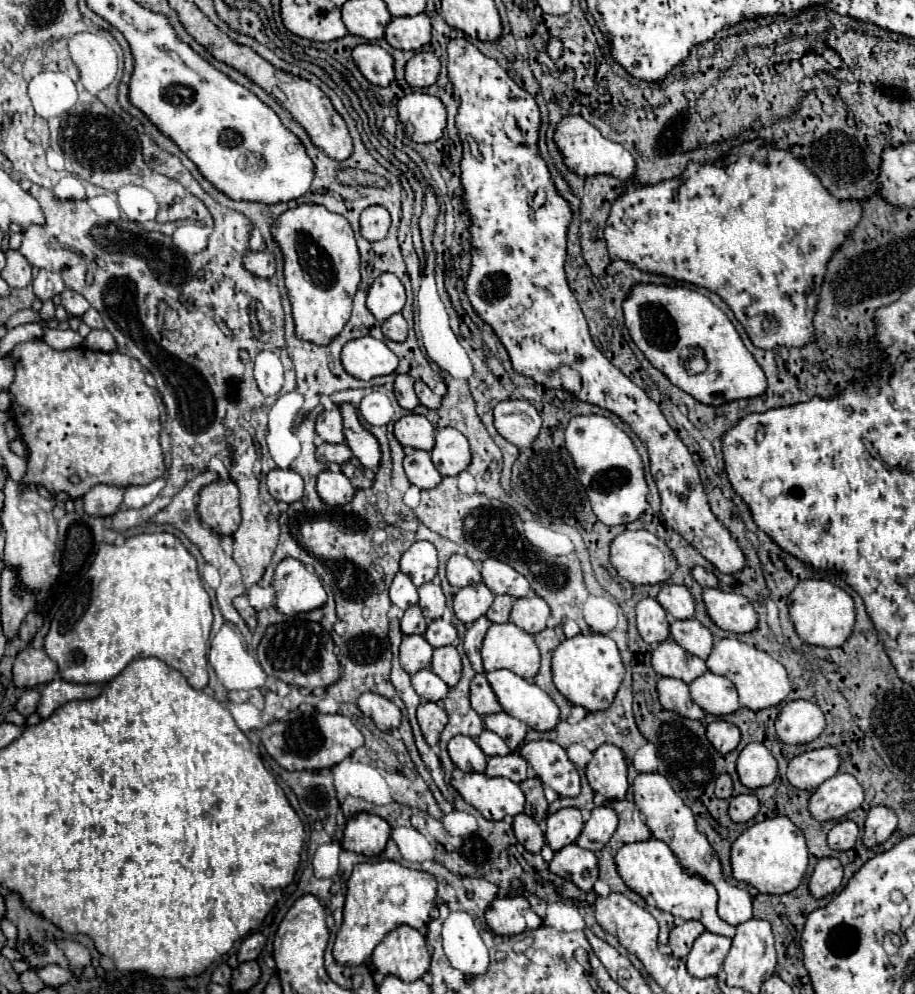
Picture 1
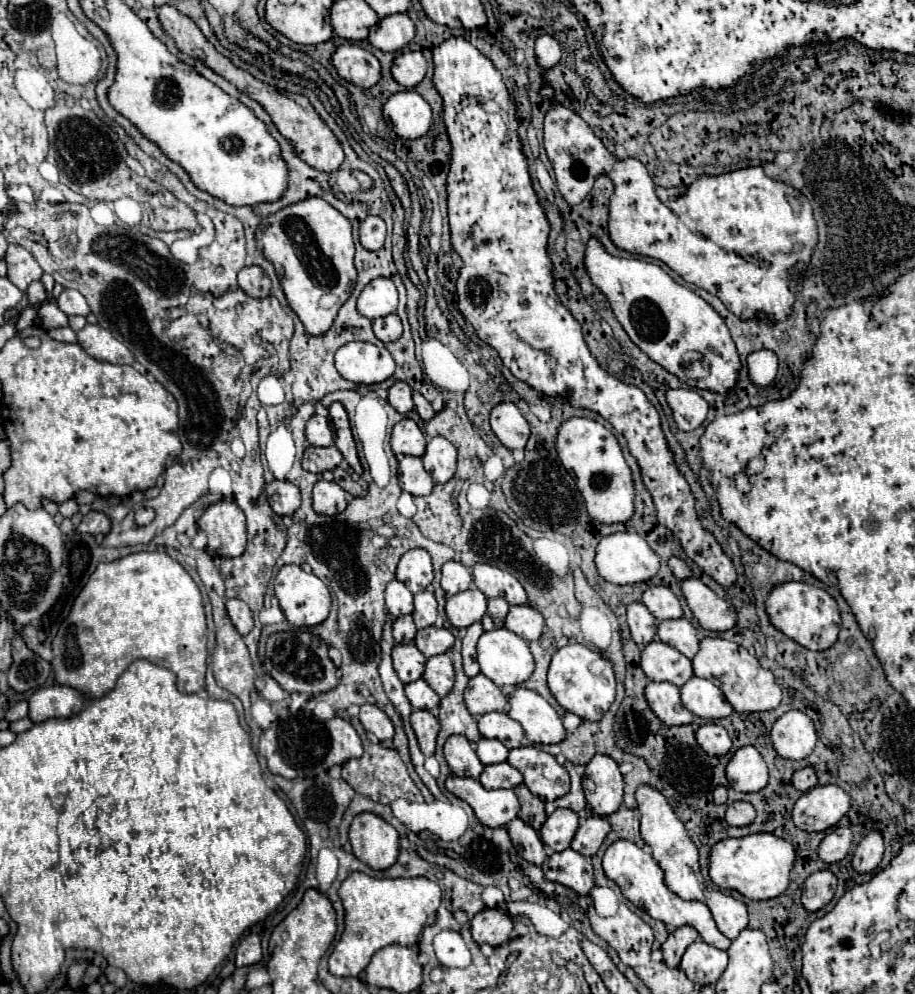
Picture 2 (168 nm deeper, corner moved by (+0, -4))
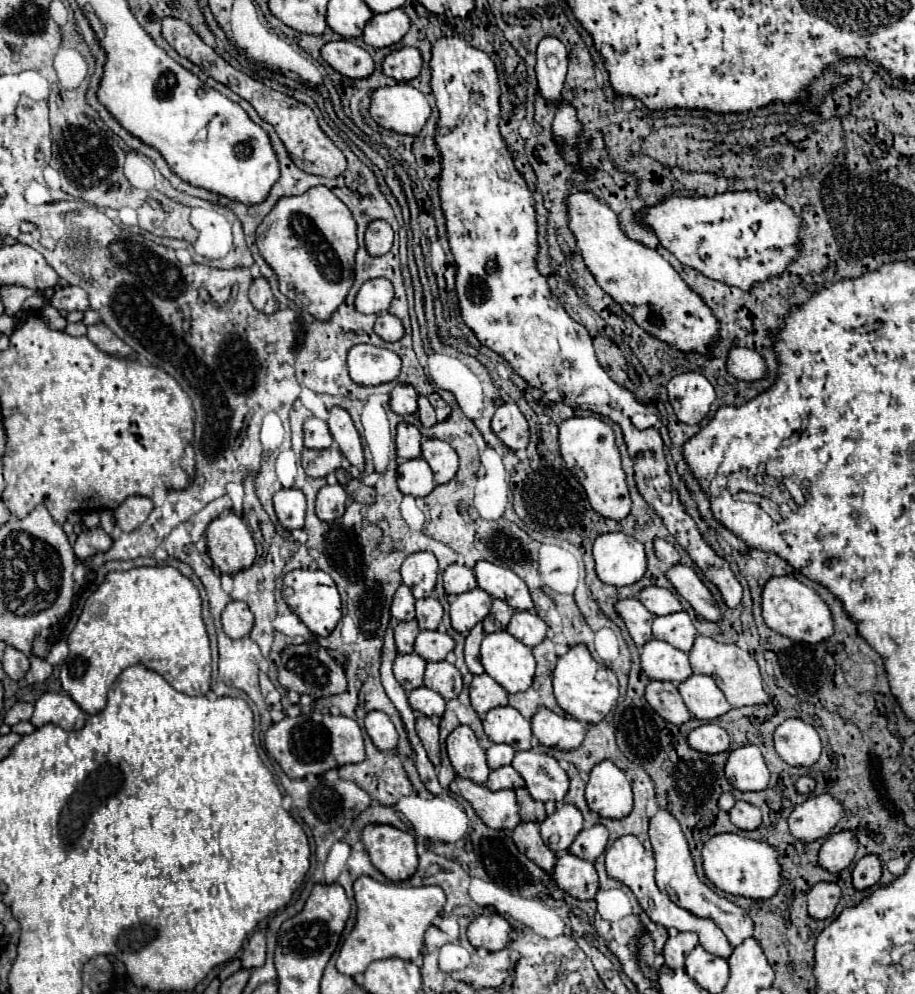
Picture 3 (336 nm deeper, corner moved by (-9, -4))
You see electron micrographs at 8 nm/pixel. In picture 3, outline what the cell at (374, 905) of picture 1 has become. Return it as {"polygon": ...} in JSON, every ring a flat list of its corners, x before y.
{"polygon":[[366,875,356,879,354,895,358,919,336,959,336,969,350,977,364,973,376,959,398,957,404,961,414,961,422,953,426,929,432,925,434,917,440,915,446,901,440,887,408,887,388,881,381,883]]}

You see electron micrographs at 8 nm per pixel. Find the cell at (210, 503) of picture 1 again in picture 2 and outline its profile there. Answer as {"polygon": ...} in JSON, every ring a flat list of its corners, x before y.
{"polygon":[[235,501,209,505,197,525,207,533,209,549,217,557,237,557,245,551,245,513]]}

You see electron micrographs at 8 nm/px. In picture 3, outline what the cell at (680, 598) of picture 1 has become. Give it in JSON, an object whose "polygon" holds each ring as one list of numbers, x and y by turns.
{"polygon":[[656,585,644,587,638,593,638,599,652,615,670,615,676,611,682,611,682,605,678,603,678,599,668,589,662,589]]}

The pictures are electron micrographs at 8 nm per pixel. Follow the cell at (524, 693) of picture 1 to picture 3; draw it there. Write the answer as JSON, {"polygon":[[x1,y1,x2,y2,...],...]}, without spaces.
{"polygon":[[540,709,532,717,532,735,538,737,540,745,562,751,576,749,584,741,584,725,572,717,562,717,550,709]]}

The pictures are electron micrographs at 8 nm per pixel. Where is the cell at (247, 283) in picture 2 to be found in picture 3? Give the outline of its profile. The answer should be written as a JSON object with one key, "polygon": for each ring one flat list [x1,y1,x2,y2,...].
{"polygon":[[260,277,260,279,256,279,256,281,252,283,252,287,250,287,250,301,252,301,252,305,254,305,258,311,262,311,262,313,266,313,266,315,278,311,276,299,274,299,274,295,272,295,272,291,270,291,270,285,268,285,268,281,266,281,264,277]]}

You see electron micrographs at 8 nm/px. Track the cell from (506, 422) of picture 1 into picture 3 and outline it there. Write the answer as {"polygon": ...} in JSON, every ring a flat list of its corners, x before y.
{"polygon":[[504,403,496,409,492,417,492,431,512,451,526,449,528,445,528,421,524,419,516,403]]}

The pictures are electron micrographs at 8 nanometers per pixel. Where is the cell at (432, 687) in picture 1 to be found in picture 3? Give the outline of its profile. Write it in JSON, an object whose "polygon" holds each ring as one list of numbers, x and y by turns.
{"polygon":[[418,687,418,689,410,691,408,701,414,711,418,711,426,717,442,717,444,703,446,703,436,691,432,691,428,687]]}

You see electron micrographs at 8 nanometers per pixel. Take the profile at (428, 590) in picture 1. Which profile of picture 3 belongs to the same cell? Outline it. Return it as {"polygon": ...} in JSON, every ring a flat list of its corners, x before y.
{"polygon":[[434,597,416,601,416,621,420,629,438,629,442,621,442,605]]}

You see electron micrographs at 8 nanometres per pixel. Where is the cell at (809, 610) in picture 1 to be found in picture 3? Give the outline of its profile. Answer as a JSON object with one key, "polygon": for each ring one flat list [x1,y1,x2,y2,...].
{"polygon":[[772,577,770,581,766,581,762,591,762,617,772,631,794,641,820,643,832,635,832,615,828,605,814,589,792,577]]}

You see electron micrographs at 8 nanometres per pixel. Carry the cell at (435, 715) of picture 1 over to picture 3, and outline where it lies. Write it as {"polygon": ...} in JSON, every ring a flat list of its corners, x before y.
{"polygon":[[416,713,416,733,430,757,430,761,440,765,440,743,438,743,438,723,422,713]]}

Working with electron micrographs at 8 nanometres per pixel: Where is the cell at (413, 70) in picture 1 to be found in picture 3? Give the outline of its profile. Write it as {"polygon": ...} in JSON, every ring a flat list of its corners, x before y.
{"polygon":[[400,47,382,61,382,73,396,81,410,81,418,77,420,67,422,67,422,57,414,47]]}

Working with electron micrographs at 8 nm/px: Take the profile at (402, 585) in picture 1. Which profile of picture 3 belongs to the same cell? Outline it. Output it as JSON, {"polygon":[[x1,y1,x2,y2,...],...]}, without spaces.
{"polygon":[[400,585,396,595,394,595,394,603,390,607,390,613,394,619,398,621,410,621,414,619,414,597,412,591,406,585]]}

